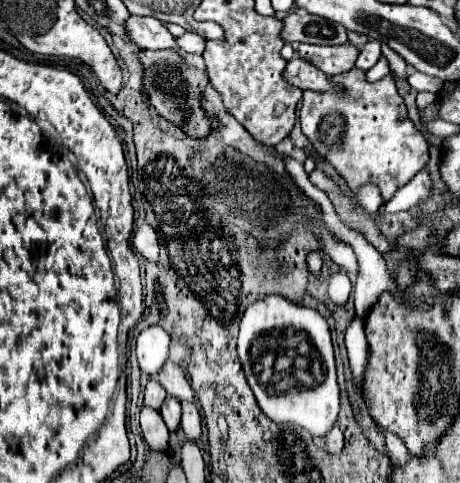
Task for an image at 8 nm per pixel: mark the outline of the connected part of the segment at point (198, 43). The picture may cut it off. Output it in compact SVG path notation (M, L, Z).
M186 32L176 41L180 49L192 54L202 54L205 50L206 40L192 32Z

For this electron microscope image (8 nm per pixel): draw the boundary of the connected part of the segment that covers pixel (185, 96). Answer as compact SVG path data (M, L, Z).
M140 50L140 60L144 64L144 86L150 94L150 104L160 112L160 116L182 126L190 136L204 136L212 126L200 106L202 90L206 86L204 74L182 66L176 50Z

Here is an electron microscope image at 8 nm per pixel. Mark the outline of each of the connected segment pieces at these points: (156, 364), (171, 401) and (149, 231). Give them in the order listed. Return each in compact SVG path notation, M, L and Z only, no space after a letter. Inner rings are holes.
M150 326L140 332L136 342L136 354L140 370L154 376L160 372L170 356L172 336L162 326Z
M168 396L164 406L160 408L160 414L162 414L162 418L164 418L170 432L178 430L178 426L180 426L180 402L176 398Z
M142 224L138 226L138 230L134 232L132 238L132 246L150 262L158 262L158 250L160 250L160 242L158 242L158 234L152 226Z

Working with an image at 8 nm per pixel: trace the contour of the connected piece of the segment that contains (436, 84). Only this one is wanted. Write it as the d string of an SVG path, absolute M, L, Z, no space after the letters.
M412 72L408 76L408 82L418 92L434 92L434 94L438 94L442 90L442 82L438 78L430 78L430 76L422 74L422 72Z

